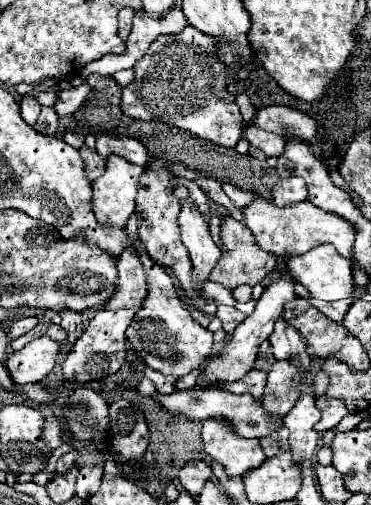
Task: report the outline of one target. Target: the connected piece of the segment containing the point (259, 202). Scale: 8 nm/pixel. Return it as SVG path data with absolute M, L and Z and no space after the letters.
M254 194L254 200L248 204L248 206L244 206L242 208L242 214L244 214L244 224L250 228L250 232L254 234L254 240L256 240L256 244L262 248L262 250L266 250L266 252L272 252L274 256L298 256L298 254L304 254L304 252L308 252L310 248L314 248L314 246L318 246L320 242L330 242L342 256L346 256L346 258L350 258L352 262L354 262L354 258L352 258L352 244L354 244L354 228L350 226L350 224L346 224L346 220L344 218L340 218L338 214L332 214L332 212L326 212L326 210L318 210L318 206L314 206L314 204L310 204L310 202L298 202L298 204L294 204L294 206L286 206L286 208L278 208L278 206L274 206L272 204L272 200L270 198L262 198L262 194Z

